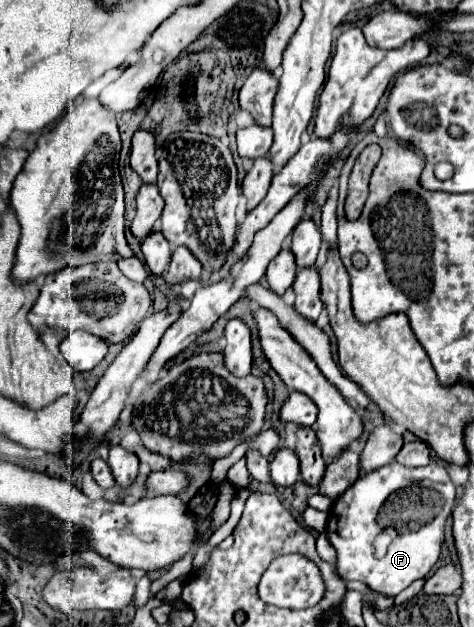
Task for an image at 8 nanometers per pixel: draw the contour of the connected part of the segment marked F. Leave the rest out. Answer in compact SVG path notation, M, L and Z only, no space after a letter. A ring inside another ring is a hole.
M398 462L386 464L368 476L358 478L330 508L326 536L338 554L338 572L342 578L360 580L382 596L398 596L414 580L426 578L430 568L438 562L446 520L452 514L456 500L456 486L452 484L442 464L428 464L424 468L408 468Z

